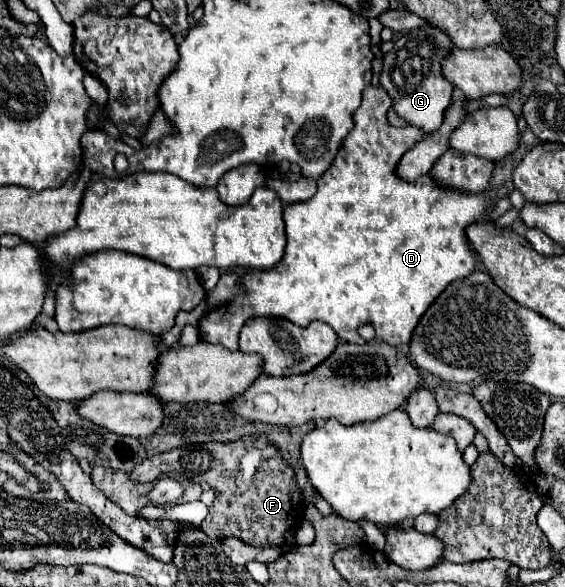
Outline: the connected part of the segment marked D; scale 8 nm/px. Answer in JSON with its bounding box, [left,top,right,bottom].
[200,86,490,350]

